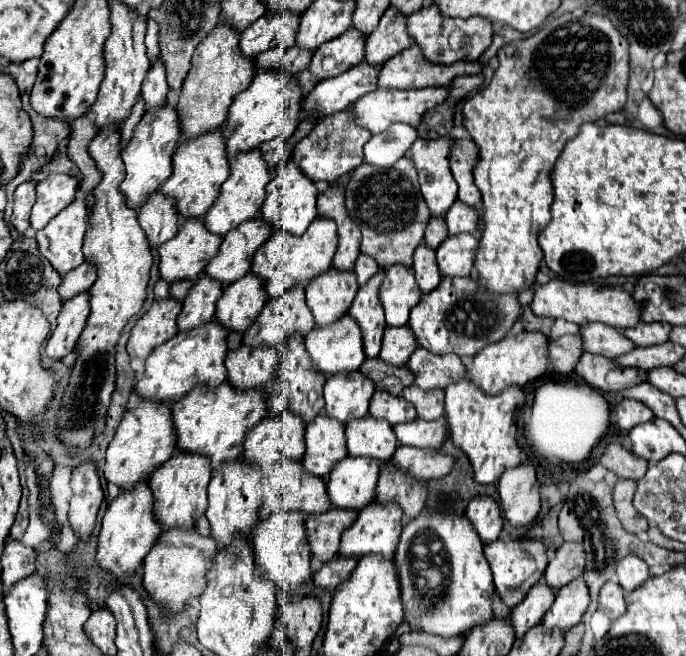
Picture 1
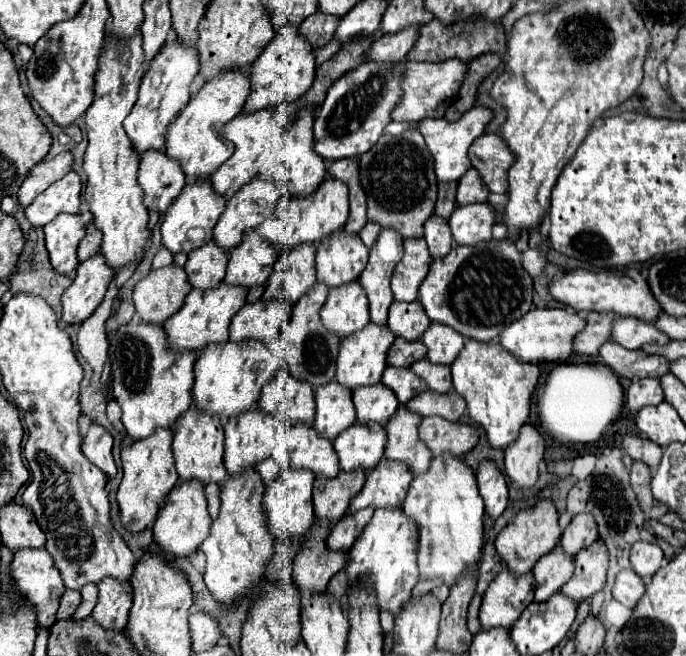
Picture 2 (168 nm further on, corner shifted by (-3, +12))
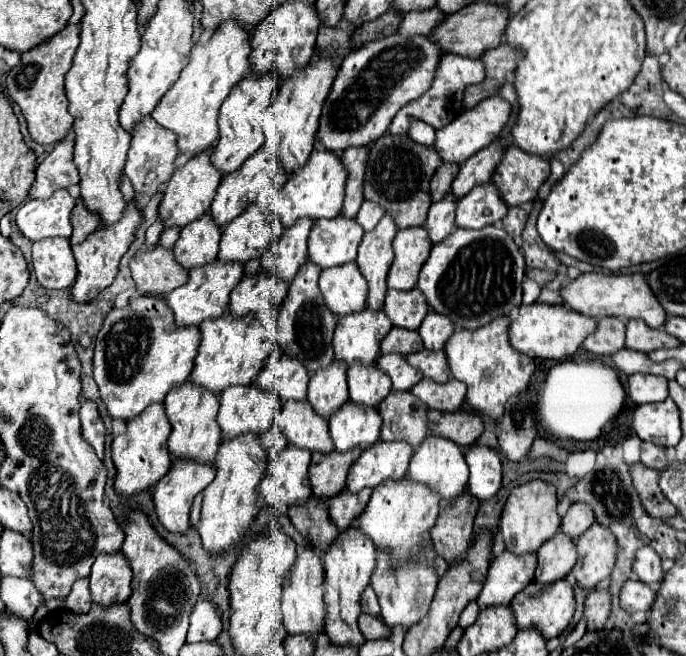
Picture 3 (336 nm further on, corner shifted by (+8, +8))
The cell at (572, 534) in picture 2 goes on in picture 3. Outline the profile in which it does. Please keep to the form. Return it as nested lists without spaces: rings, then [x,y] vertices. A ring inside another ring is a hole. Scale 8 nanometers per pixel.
[[[571,504],[569,512],[565,514],[565,518],[561,522],[561,532],[571,536],[573,540],[577,540],[593,522],[595,522],[595,516],[593,516],[593,508],[589,508],[589,504]]]

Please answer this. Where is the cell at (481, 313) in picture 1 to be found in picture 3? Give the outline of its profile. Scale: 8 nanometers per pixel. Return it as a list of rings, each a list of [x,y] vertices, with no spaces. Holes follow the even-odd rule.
[[[493,224],[481,230],[457,228],[441,244],[431,248],[431,254],[419,272],[417,288],[425,294],[433,312],[445,314],[453,320],[455,330],[475,330],[521,306],[523,276],[523,254],[501,226]]]

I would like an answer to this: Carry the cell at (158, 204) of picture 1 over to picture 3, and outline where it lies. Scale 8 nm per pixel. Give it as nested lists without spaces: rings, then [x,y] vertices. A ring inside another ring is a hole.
[[[145,116],[145,120],[141,120],[141,124],[137,124],[137,128],[133,128],[131,146],[129,146],[127,164],[125,164],[125,174],[131,178],[135,194],[139,198],[147,200],[157,190],[165,188],[165,184],[169,182],[169,178],[175,172],[177,154],[179,154],[179,150],[177,150],[177,140],[175,140],[173,132],[169,132],[167,128],[161,128],[151,116]]]

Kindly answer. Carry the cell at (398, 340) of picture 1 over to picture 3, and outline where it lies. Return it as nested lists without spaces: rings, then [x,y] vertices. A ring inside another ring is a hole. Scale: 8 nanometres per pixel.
[[[411,288],[409,292],[389,290],[383,308],[391,318],[393,326],[407,330],[417,330],[425,314],[429,312],[429,306],[425,304],[425,296],[421,296],[417,288]]]

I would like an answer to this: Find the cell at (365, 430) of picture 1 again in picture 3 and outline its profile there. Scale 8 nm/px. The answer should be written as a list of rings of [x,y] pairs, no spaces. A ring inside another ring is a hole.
[[[375,364],[373,368],[349,368],[347,382],[349,398],[373,408],[377,408],[379,402],[391,392],[389,376],[385,376],[385,372],[377,372]]]

